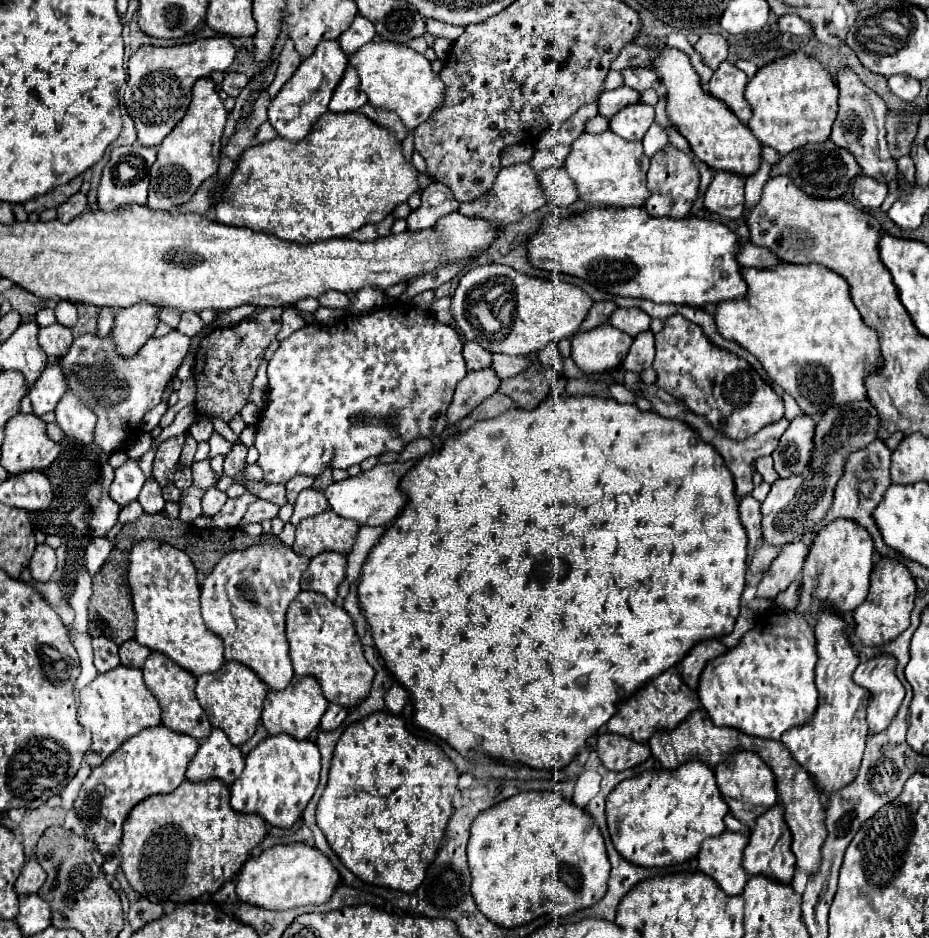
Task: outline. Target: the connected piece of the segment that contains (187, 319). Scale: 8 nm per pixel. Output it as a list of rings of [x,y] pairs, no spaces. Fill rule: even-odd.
[[[186,312],[184,316],[182,316],[182,320],[180,320],[180,324],[178,324],[178,332],[180,334],[186,334],[186,336],[196,336],[200,330],[202,330],[202,326],[204,326],[204,322],[202,322],[202,318],[196,314],[196,312]]]

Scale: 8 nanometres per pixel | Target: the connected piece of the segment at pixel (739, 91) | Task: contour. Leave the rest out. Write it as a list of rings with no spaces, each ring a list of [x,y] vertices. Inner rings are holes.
[[[726,60],[718,66],[718,70],[714,70],[708,82],[708,94],[722,100],[738,116],[742,124],[746,124],[752,116],[752,110],[748,108],[748,102],[744,98],[746,82],[748,82],[748,76]]]

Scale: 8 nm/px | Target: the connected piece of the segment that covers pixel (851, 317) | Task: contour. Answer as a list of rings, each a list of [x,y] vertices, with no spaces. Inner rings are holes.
[[[778,264],[778,268],[764,270],[740,268],[740,274],[748,284],[748,296],[744,296],[744,300],[726,300],[716,306],[714,320],[718,332],[756,356],[772,382],[790,394],[808,416],[826,412],[832,406],[866,400],[864,376],[880,362],[880,348],[874,330],[864,324],[860,312],[850,300],[848,282],[820,264]]]

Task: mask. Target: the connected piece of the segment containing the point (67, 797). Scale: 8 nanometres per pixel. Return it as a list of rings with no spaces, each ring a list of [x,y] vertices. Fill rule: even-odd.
[[[82,766],[80,768],[80,772],[70,780],[70,784],[62,790],[62,808],[64,810],[72,810],[72,806],[74,806],[74,800],[76,800],[76,794],[78,794],[78,790],[80,790],[80,784],[90,776],[90,772],[92,772],[92,768],[90,766]]]

